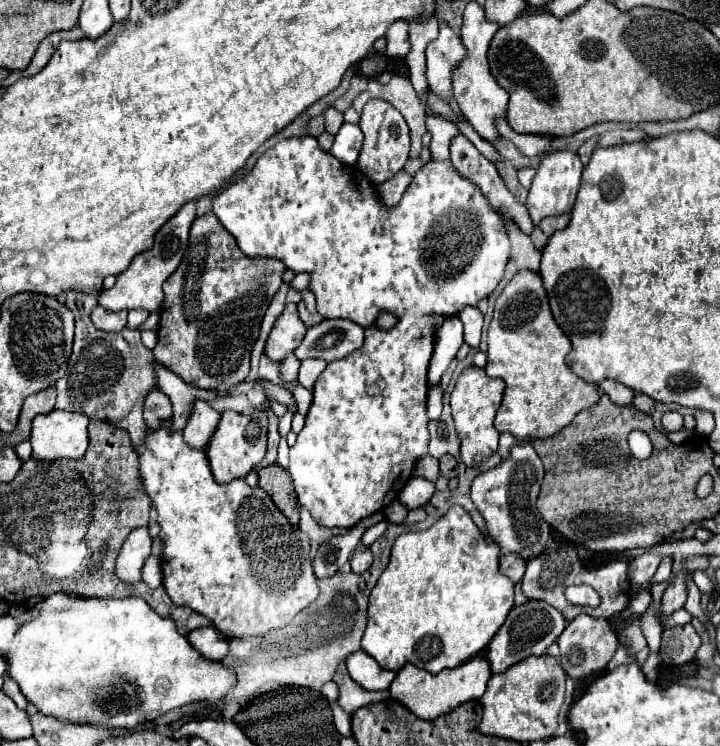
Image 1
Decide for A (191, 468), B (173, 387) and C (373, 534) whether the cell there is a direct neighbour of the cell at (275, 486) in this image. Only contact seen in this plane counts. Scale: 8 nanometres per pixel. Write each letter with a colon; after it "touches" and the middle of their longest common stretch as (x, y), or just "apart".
A: touches (277, 506)
B: apart
C: apart

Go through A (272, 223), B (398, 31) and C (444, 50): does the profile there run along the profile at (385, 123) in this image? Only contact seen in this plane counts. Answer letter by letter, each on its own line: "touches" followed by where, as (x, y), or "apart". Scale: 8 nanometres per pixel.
A: touches (365, 175)
B: apart
C: apart

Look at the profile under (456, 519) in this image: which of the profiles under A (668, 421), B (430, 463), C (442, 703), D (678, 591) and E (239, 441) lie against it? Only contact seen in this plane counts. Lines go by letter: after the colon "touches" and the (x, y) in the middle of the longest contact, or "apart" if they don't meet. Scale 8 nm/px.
A: apart
B: apart
C: touches (441, 670)
D: apart
E: apart

